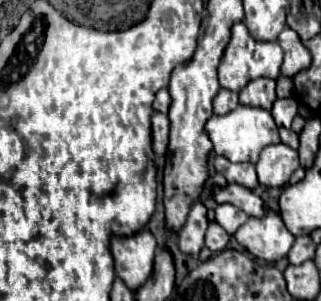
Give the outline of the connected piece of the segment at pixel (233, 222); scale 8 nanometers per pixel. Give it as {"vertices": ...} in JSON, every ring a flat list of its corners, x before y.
{"vertices":[[224,203,224,205,218,205,216,207,216,223,220,223,230,235,236,233,236,229,248,219,246,213,242,213,238,207,230,205,230,203]]}

